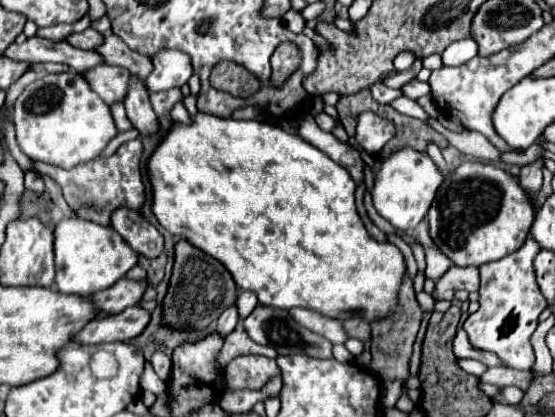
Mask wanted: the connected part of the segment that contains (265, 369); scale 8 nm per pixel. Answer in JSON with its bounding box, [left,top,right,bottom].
[224,354,280,390]

